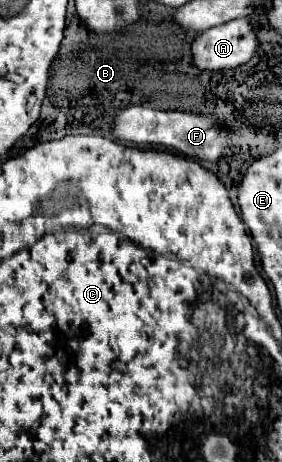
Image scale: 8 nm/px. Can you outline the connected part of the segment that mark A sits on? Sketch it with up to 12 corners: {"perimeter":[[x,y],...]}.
{"perimeter":[[249,19],[211,27],[191,43],[199,71],[235,69],[257,53]]}

